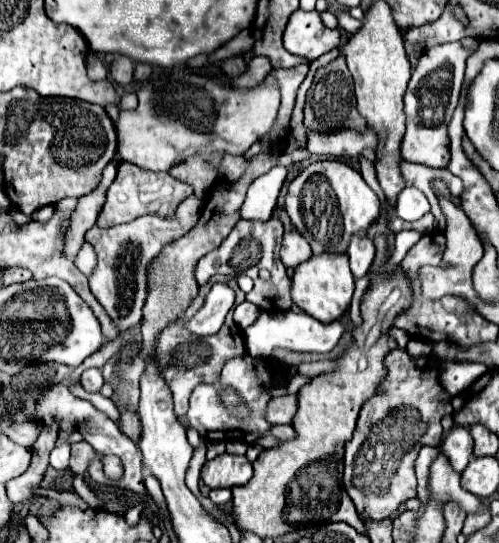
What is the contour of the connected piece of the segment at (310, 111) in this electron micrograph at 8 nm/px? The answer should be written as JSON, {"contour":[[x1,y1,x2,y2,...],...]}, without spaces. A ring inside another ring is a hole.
{"contour":[[337,56,335,60,331,60,327,66,319,68,311,88,307,90,307,98,305,98,305,126,307,130,315,130,315,132,337,132,337,130,357,130,359,134,367,132,367,124,361,118,361,114,357,112,357,102,355,102,355,94,353,94,353,78,349,74,349,68,345,64,345,56]]}

